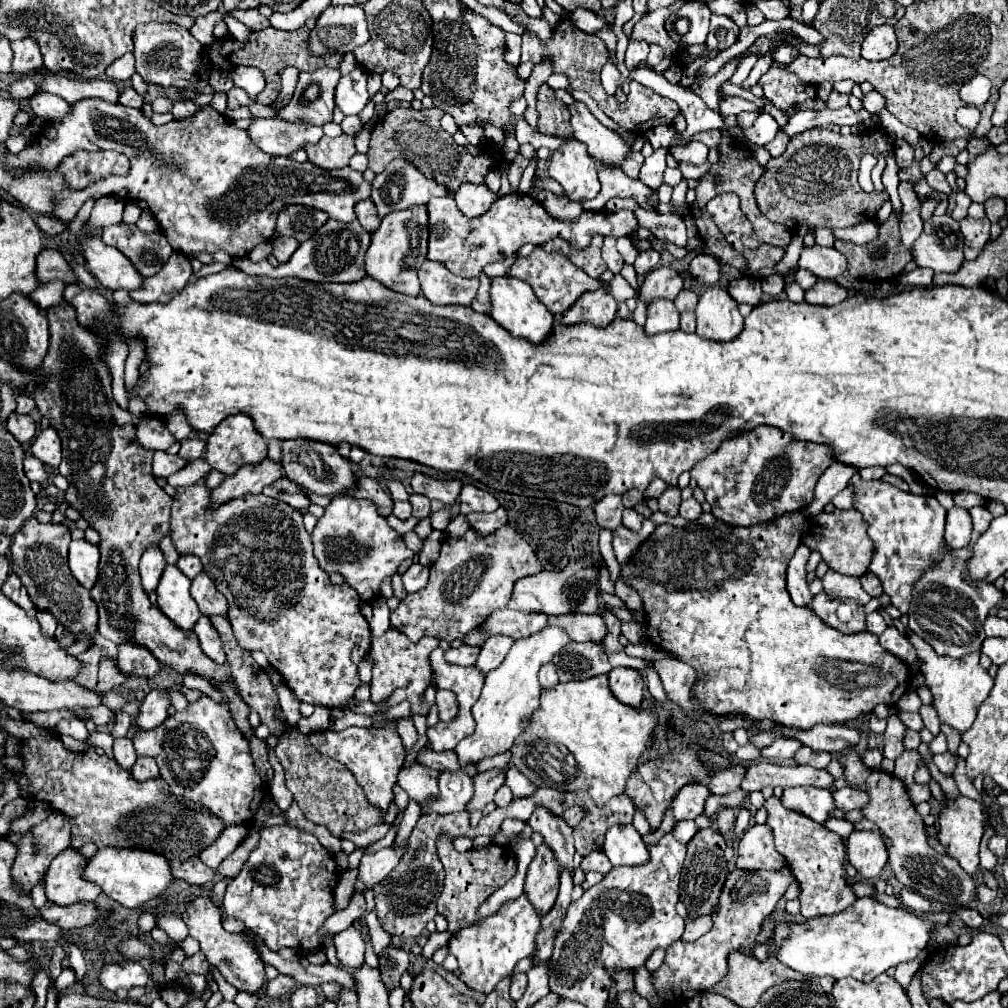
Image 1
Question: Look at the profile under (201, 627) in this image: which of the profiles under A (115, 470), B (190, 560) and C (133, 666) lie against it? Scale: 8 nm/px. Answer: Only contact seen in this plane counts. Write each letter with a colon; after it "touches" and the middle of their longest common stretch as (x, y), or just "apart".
A: touches (205, 653)
B: apart
C: apart

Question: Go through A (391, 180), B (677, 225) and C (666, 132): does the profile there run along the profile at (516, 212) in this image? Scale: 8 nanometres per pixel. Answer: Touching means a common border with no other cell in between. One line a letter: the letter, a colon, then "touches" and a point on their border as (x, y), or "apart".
A: touches (437, 196)
B: touches (635, 218)
C: apart

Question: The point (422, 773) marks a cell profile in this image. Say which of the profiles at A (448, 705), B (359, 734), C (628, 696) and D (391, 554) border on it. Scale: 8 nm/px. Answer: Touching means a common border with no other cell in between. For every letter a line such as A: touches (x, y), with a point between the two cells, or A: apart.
A: apart
B: touches (397, 773)
C: apart
D: apart

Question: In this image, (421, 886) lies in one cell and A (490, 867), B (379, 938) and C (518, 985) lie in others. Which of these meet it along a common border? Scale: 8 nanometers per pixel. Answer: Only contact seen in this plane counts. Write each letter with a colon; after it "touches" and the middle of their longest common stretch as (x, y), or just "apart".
A: touches (443, 871)
B: touches (381, 925)
C: apart

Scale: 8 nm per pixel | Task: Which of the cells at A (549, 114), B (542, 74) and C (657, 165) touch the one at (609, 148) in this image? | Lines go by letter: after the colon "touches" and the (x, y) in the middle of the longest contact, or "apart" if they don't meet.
A: touches (569, 120)
B: apart
C: apart

